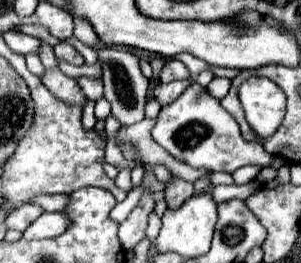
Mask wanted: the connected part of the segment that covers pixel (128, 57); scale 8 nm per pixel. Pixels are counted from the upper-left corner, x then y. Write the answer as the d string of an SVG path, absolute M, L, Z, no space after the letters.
M99 43L97 55L103 61L103 83L105 83L105 99L111 103L111 115L121 125L135 125L145 117L145 101L147 101L147 89L149 81L143 77L139 67L139 57L127 51L119 51L113 47L107 47Z

